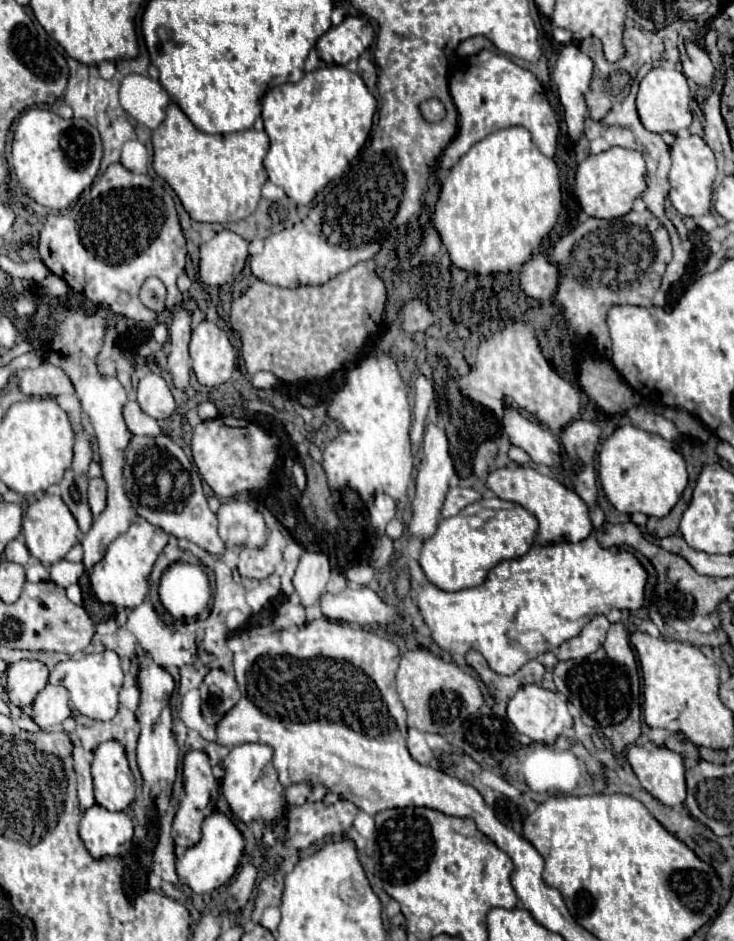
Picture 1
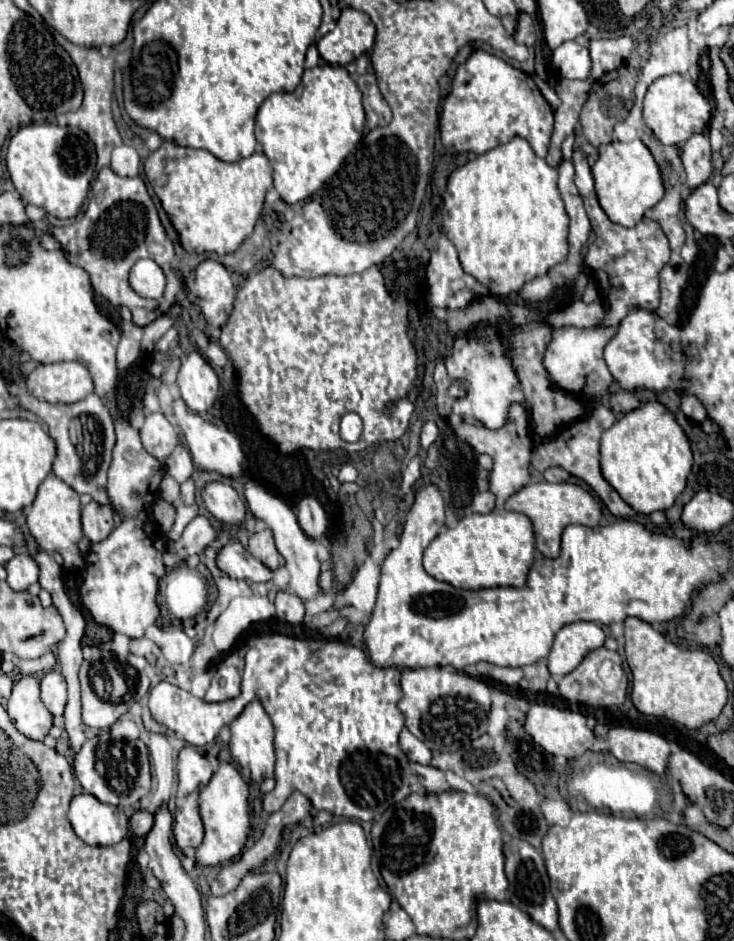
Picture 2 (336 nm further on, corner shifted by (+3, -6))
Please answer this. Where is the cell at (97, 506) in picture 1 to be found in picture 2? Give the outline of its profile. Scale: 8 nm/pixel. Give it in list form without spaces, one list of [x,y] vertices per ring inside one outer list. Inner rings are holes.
[[[96,501],[82,507],[82,529],[92,541],[104,541],[114,529],[114,509],[108,505],[98,505]]]

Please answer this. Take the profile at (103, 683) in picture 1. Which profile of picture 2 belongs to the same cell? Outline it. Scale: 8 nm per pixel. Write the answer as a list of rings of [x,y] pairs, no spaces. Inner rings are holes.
[[[84,661],[80,669],[80,683],[82,683],[82,721],[94,729],[108,729],[112,723],[122,717],[128,707],[106,703],[106,701],[90,701],[90,679],[88,679],[90,663]]]

